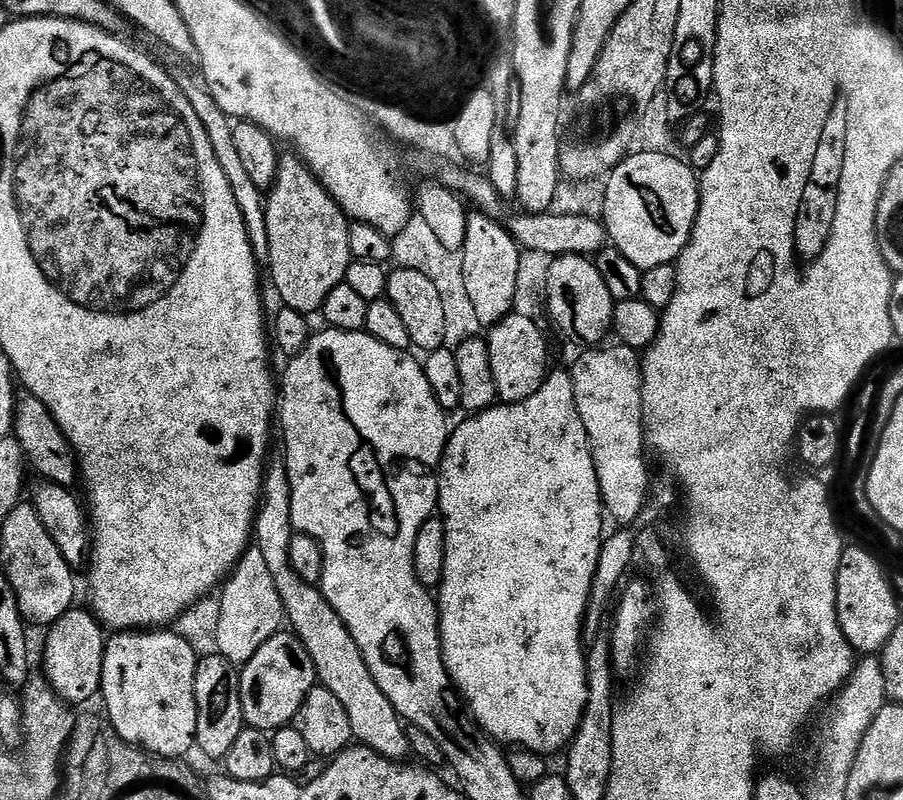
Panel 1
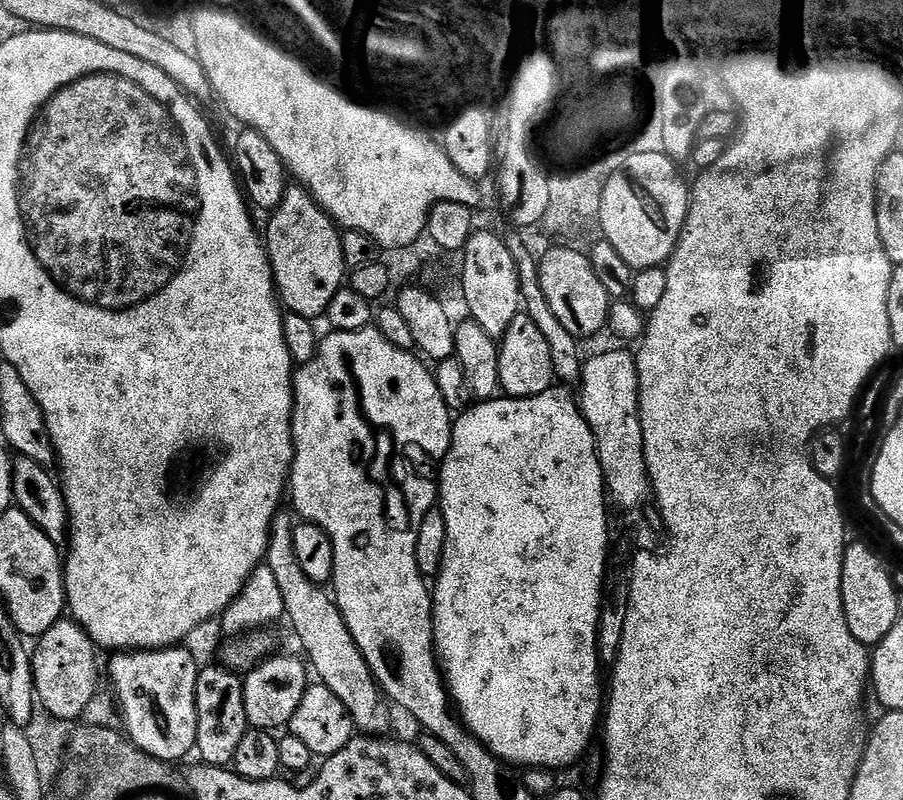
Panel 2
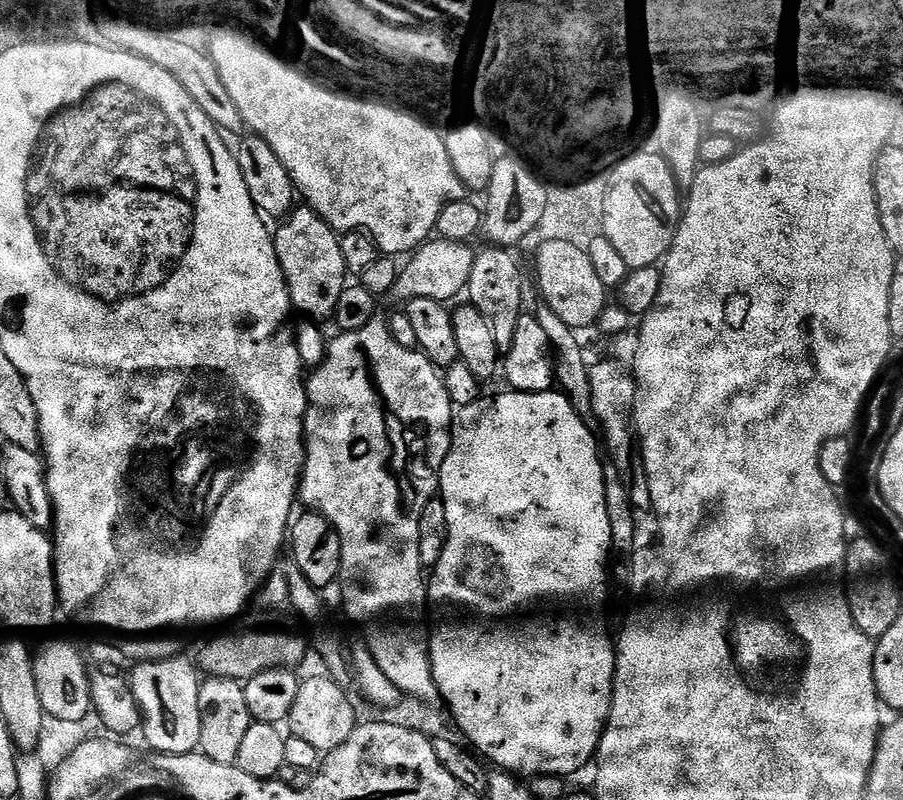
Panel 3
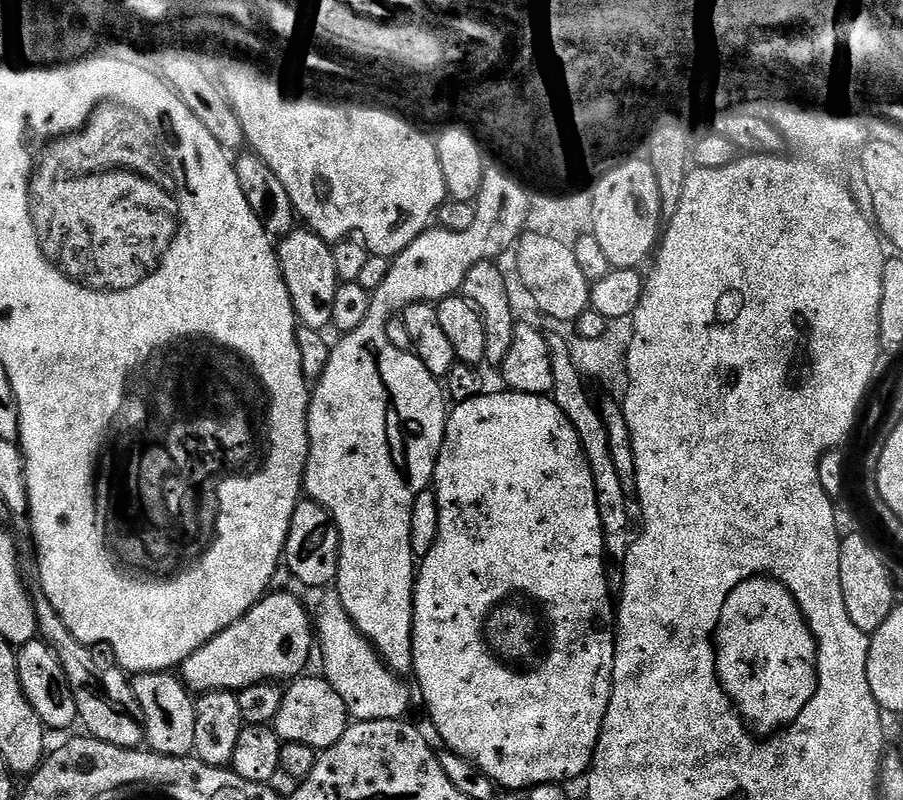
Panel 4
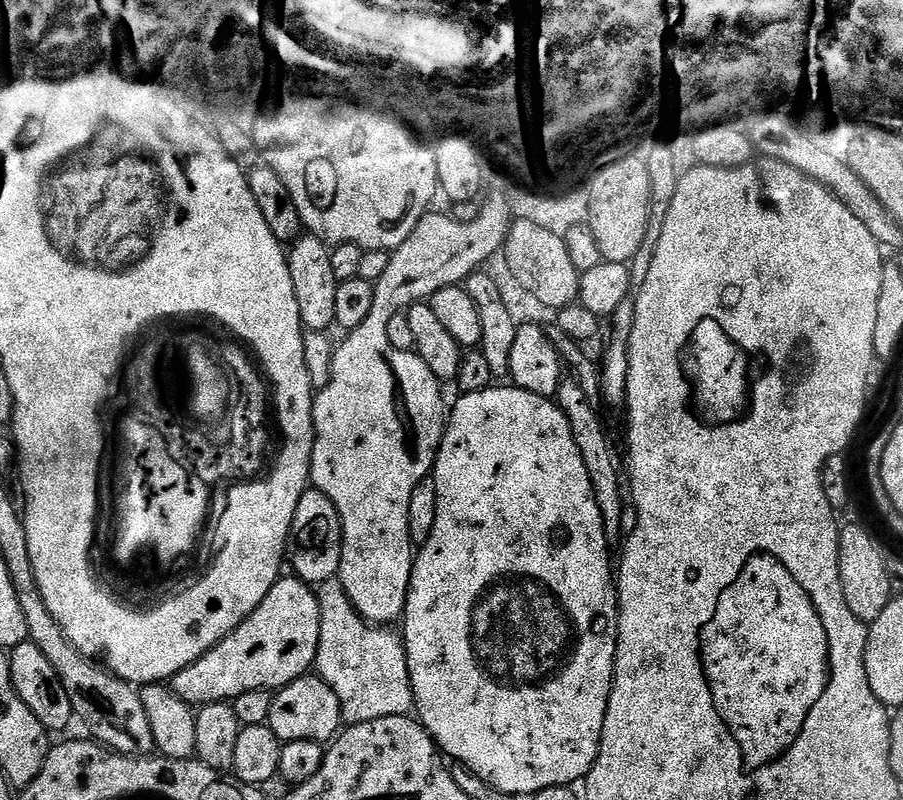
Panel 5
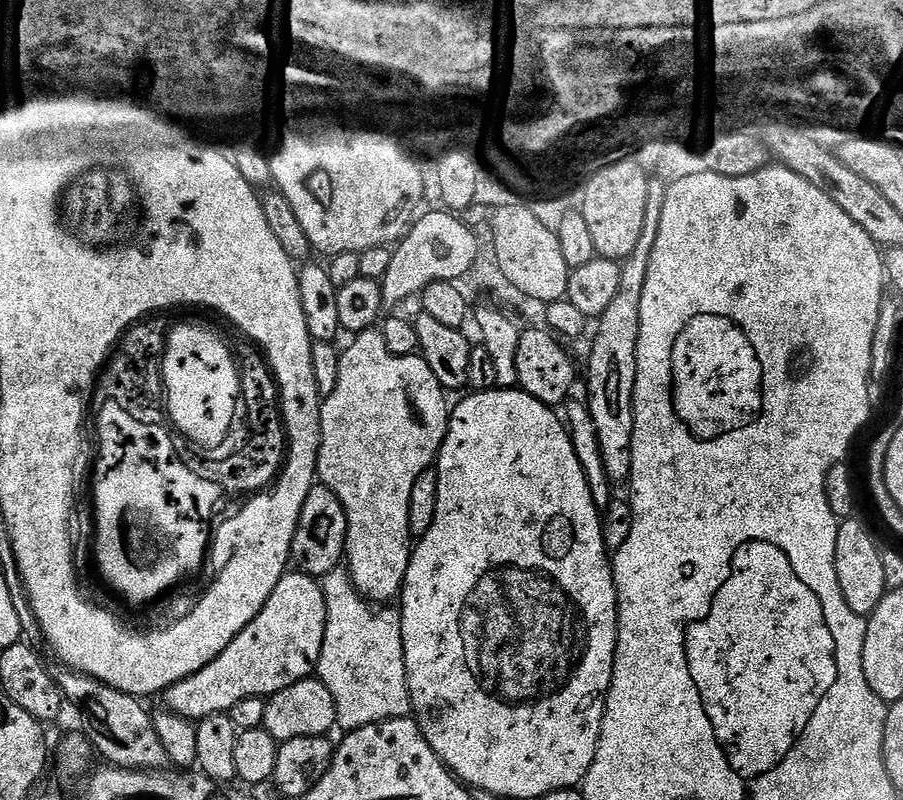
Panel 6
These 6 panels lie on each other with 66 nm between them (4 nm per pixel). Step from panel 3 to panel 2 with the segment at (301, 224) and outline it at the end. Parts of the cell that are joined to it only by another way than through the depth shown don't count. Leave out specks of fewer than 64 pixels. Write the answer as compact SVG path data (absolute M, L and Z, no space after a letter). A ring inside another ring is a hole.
M299 186L289 187L285 191L280 205L271 213L270 219L272 221L268 224L268 236L266 232L266 247L268 261L272 263L272 278L279 299L288 312L315 321L316 316L323 317L327 313L334 294L338 294L346 284L346 269L340 241L341 229L328 213L320 209L318 201L305 188Z

